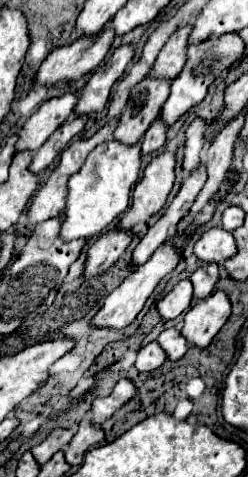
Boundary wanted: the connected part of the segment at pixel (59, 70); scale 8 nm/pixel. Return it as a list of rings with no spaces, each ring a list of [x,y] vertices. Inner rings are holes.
[[[112,20],[96,36],[84,36],[72,42],[70,46],[54,48],[48,58],[42,62],[34,88],[44,84],[54,84],[58,80],[80,80],[84,74],[92,72],[106,58],[114,42]]]

